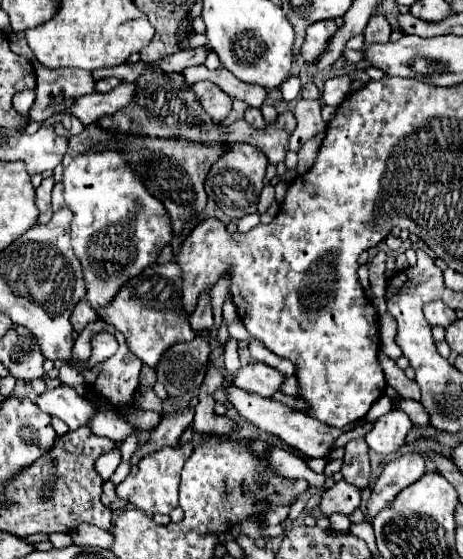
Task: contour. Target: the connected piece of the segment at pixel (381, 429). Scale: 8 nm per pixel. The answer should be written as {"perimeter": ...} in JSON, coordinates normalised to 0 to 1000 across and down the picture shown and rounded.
{"perimeter":[[[855,732],[825,742],[808,764],[790,775],[790,792],[821,814],[847,814],[877,796],[877,778],[890,767],[890,753],[873,735]]]}

